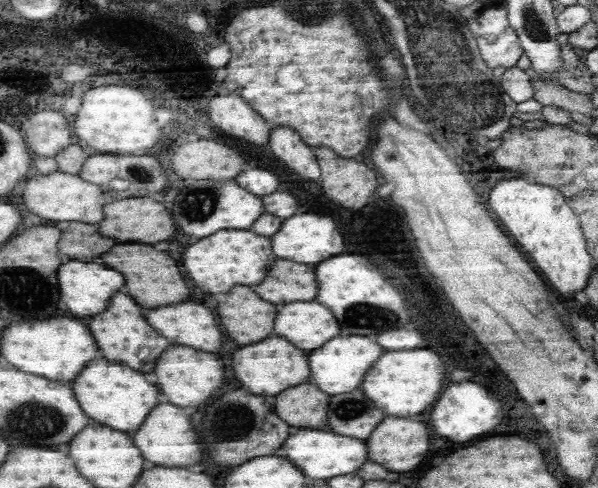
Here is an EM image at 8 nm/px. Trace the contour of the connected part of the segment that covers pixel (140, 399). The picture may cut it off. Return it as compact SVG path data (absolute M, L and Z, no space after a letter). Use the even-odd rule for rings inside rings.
M105 358L103 360L93 360L93 364L89 364L89 368L85 368L85 372L80 372L80 375L71 380L70 384L73 386L74 392L75 388L77 388L77 396L81 396L81 398L79 398L79 402L81 402L81 404L85 404L85 412L89 412L89 416L93 416L93 420L97 420L97 422L101 422L101 424L109 424L109 428L117 428L117 430L121 430L121 432L133 432L133 430L137 430L137 428L145 422L145 418L149 416L149 412L159 404L159 398L161 398L159 387L157 384L151 384L151 382L145 378L145 374L141 374L141 372L137 372L137 370L129 368L129 366L109 362L109 360L105 360Z

